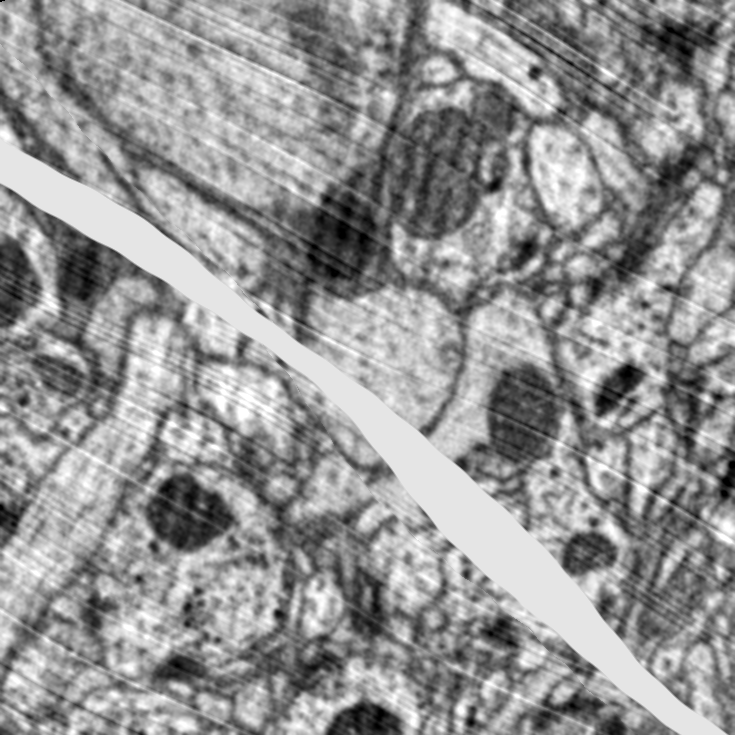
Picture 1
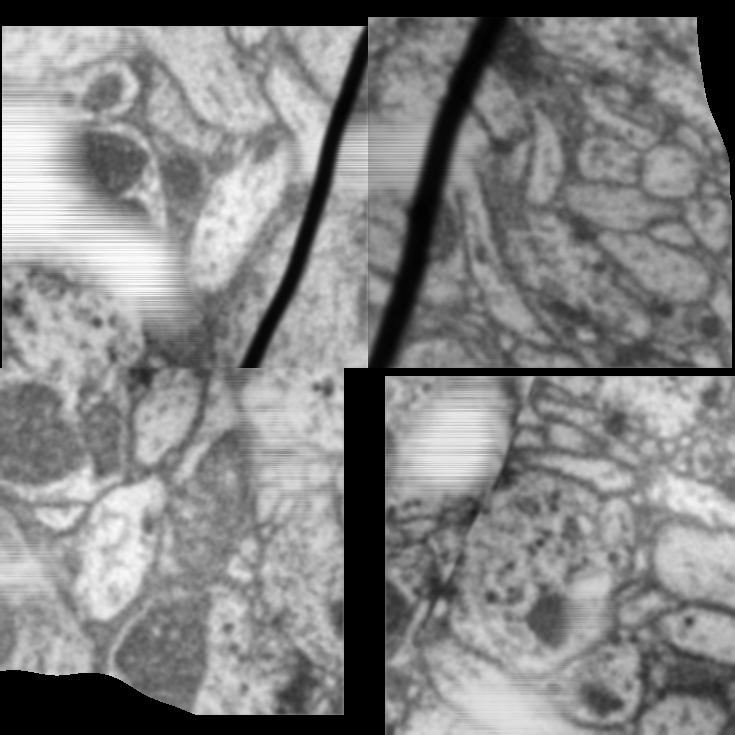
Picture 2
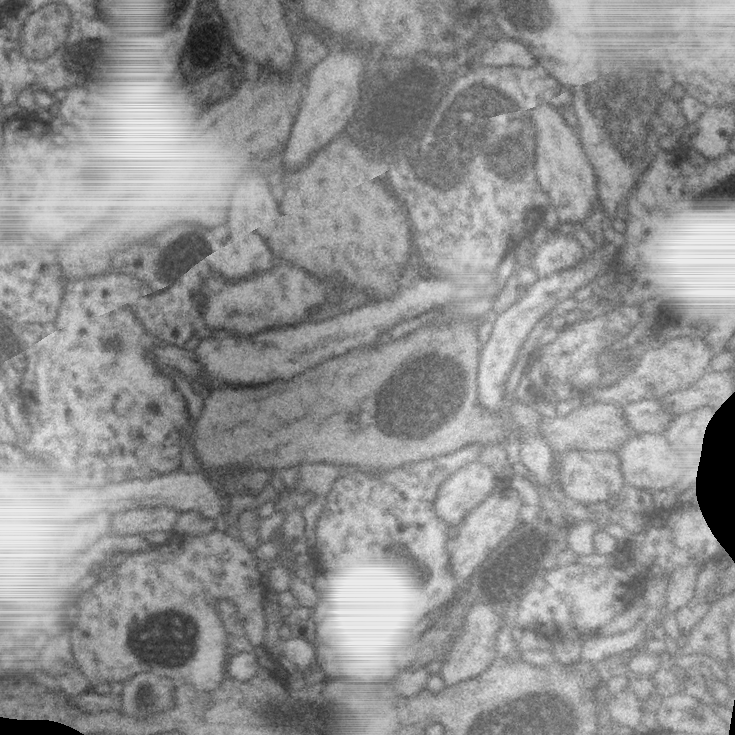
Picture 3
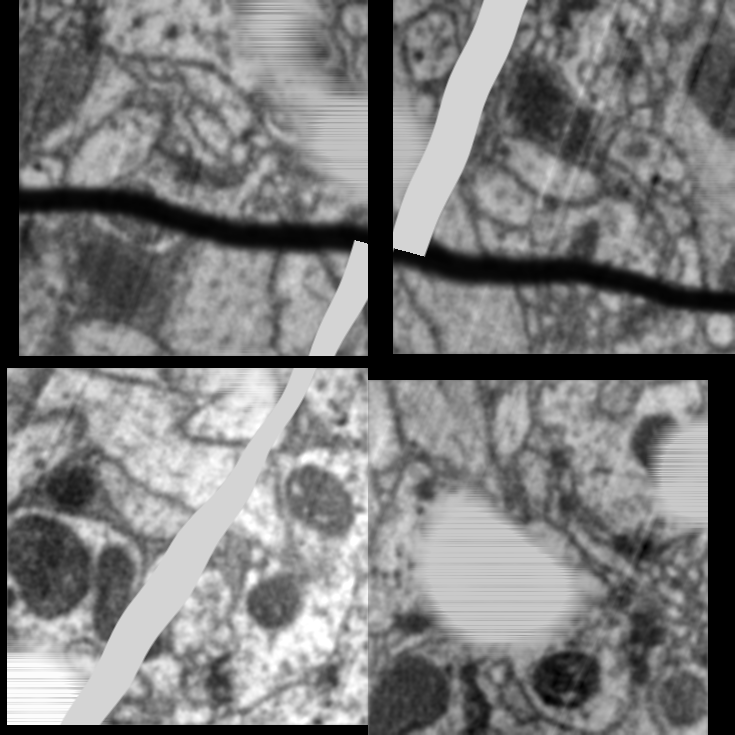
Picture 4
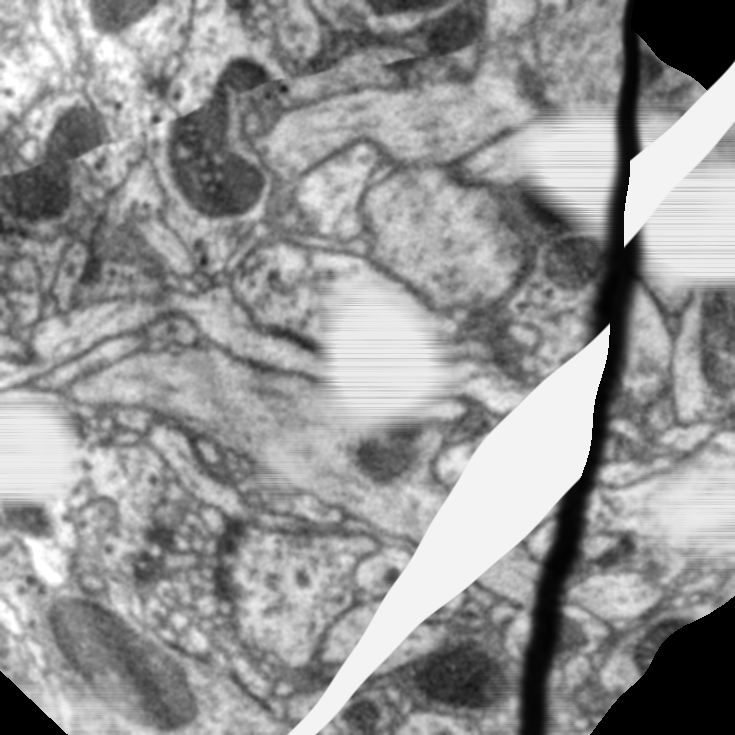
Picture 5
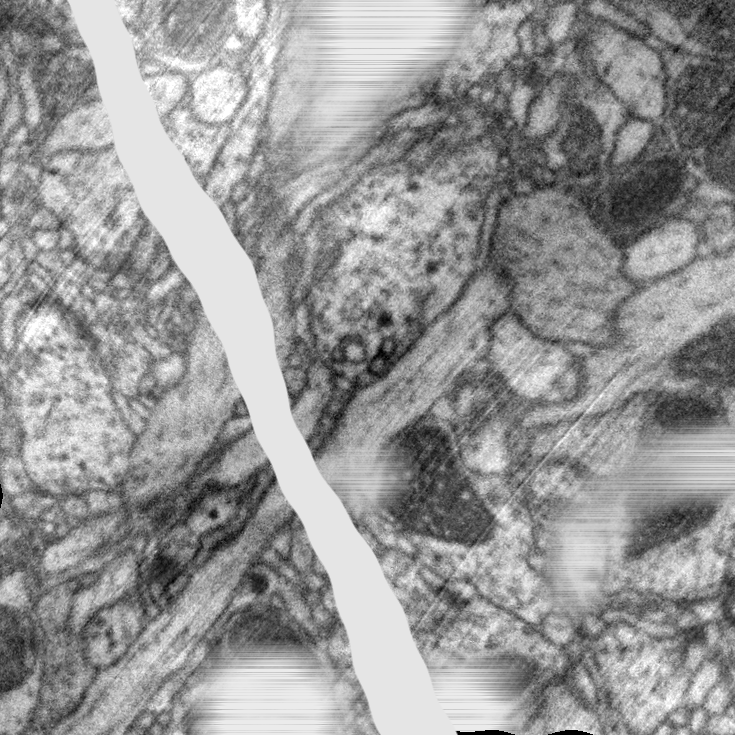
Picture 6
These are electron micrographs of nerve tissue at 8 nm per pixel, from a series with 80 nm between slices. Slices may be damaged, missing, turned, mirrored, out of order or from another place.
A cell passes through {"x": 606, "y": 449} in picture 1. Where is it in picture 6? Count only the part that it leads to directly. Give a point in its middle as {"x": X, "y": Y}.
{"x": 215, "y": 94}

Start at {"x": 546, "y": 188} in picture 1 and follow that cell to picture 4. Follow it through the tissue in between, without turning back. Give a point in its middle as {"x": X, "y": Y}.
{"x": 125, "y": 141}

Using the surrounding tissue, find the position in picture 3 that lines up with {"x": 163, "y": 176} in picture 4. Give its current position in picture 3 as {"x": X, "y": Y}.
{"x": 525, "y": 196}

